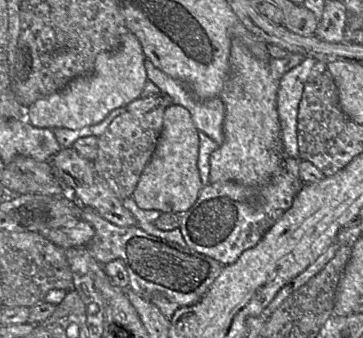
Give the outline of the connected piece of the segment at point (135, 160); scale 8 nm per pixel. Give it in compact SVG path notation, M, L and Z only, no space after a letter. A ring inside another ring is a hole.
M165 108L147 112L124 112L112 120L98 138L98 152L93 160L96 172L107 182L114 194L125 200L133 195L140 176L150 161L162 130Z

